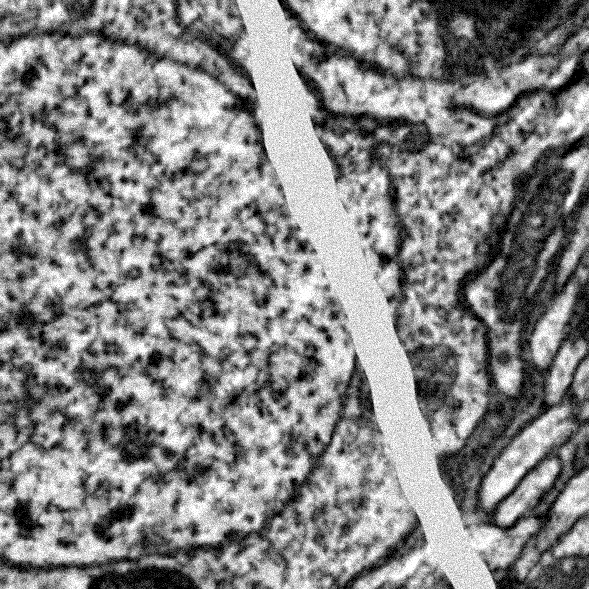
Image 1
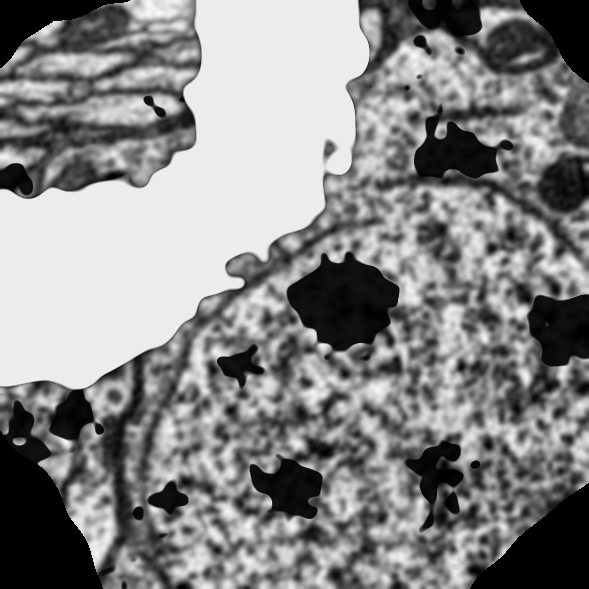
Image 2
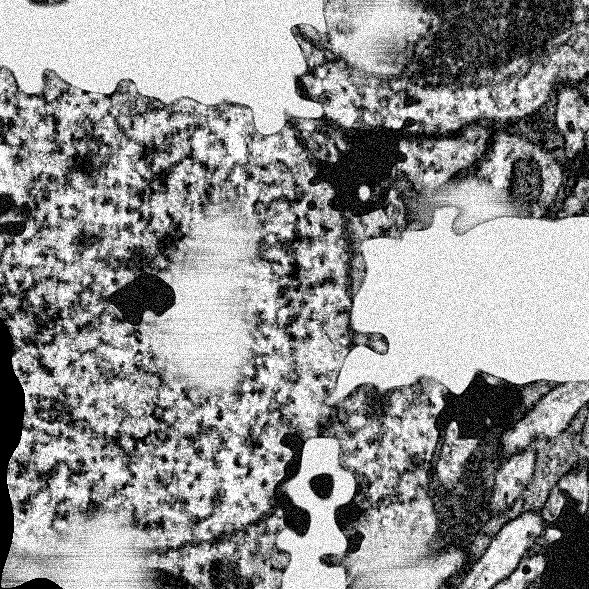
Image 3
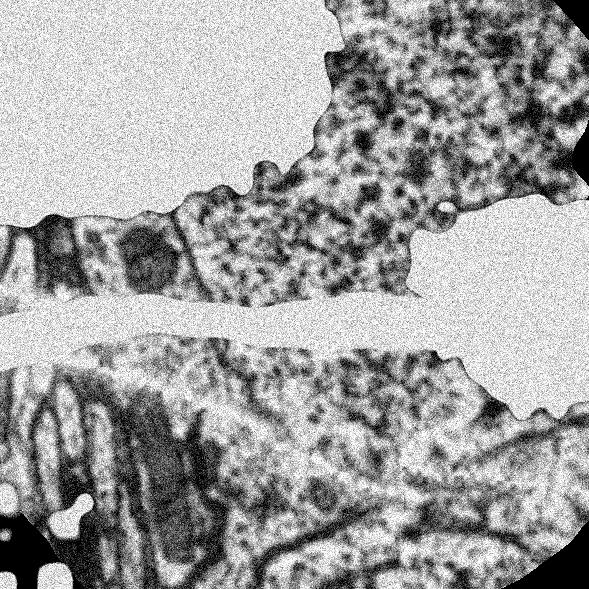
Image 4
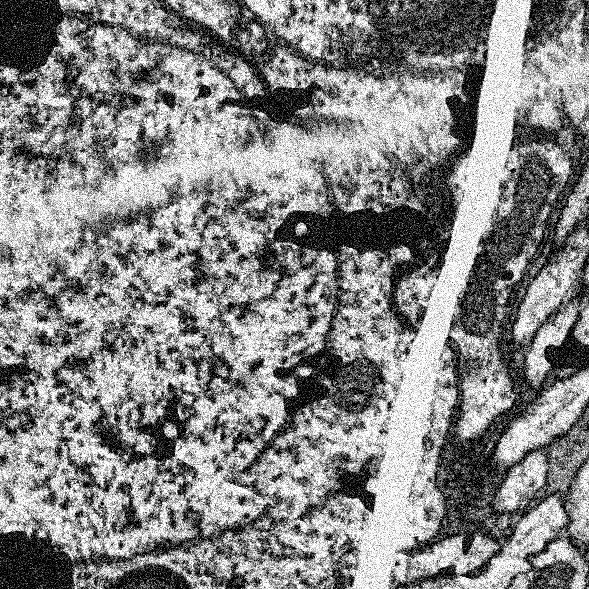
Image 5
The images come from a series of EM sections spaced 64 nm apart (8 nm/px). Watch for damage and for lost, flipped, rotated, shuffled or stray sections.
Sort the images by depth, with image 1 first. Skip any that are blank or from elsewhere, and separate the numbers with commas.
1, 4, 5, 3, 2

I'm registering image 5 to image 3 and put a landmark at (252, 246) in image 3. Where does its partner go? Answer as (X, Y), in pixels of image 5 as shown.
(222, 228)

